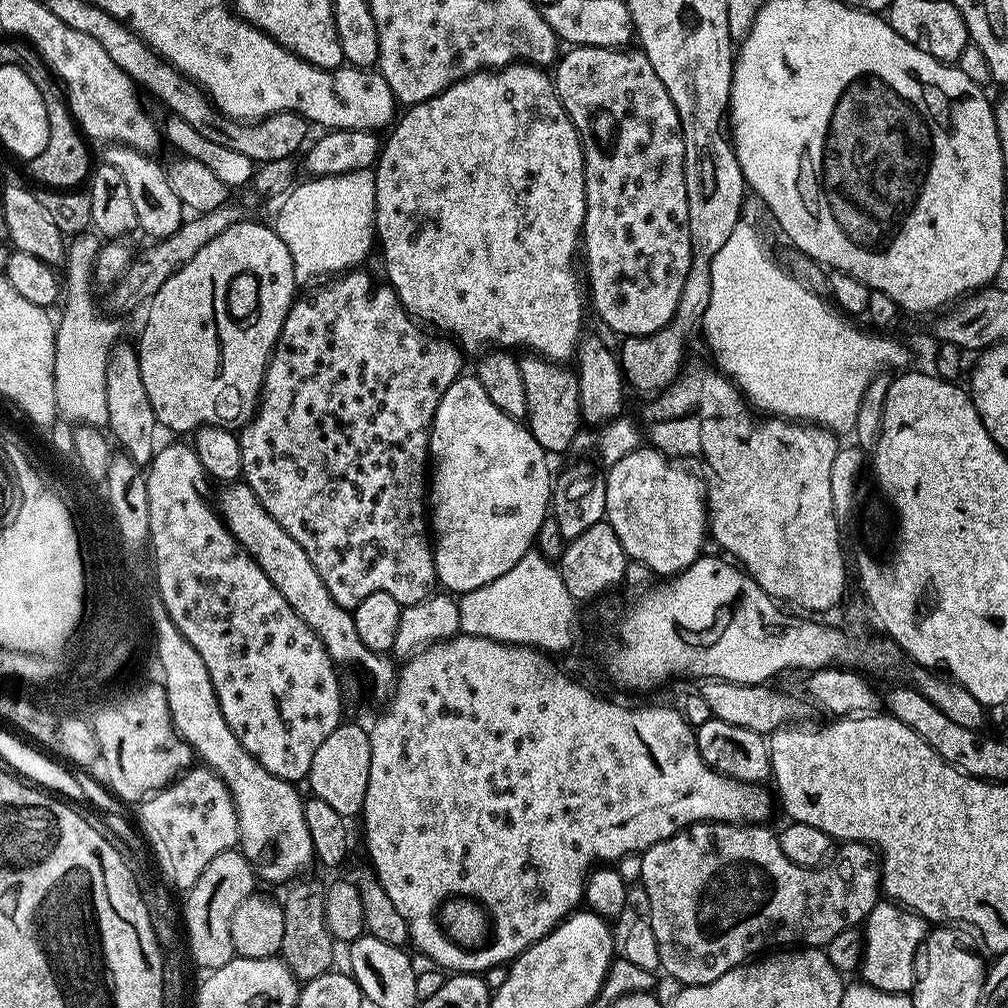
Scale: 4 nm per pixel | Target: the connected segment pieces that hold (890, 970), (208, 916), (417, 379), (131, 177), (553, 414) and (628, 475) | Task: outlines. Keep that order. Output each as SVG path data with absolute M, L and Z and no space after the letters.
M887 898L881 899L880 903L874 906L874 910L870 910L867 920L862 925L863 956L858 967L859 979L863 983L869 984L871 988L877 988L883 992L911 993L912 984L916 981L916 971L914 970L916 951L921 942L928 936L929 931L929 921L925 920L920 913Z
M240 850L223 852L202 870L198 882L187 889L188 901L182 904L182 924L186 929L186 948L203 970L226 966L234 958L230 936L231 918L239 904L257 891L257 870Z
M349 270L321 284L324 285L317 292L312 292L309 296L301 295L293 303L291 310L289 310L284 329L280 331L280 338L276 343L276 351L273 352L272 358L268 363L268 370L264 375L264 390L256 409L256 415L243 428L239 429L238 435L240 437L240 445L242 446L242 480L243 483L250 486L250 490L254 490L258 502L262 502L262 506L270 514L270 518L274 518L274 522L278 522L278 526L282 526L282 530L286 530L286 534L290 534L290 538L294 538L294 542L298 542L298 546L302 546L302 550L306 550L306 558L310 558L310 562L314 562L314 570L318 570L318 578L322 578L322 582L326 582L326 590L330 590L330 598L334 598L334 602L338 602L338 606L349 610L354 609L358 606L358 602L362 602L362 598L366 598L370 594L378 594L379 592L390 594L390 598L394 598L402 606L422 602L433 595L438 588L434 544L430 539L430 520L426 515L426 477L430 472L428 435L432 432L434 414L438 410L438 402L442 402L442 394L446 394L446 390L450 390L450 386L456 380L459 380L462 375L462 369L460 369L464 364L463 358L460 357L462 352L448 338L440 338L444 340L424 340L423 334L420 333L421 325L402 306L402 302L396 297L396 292L392 287L384 282L379 284L374 277L367 276L364 270Z
M108 144L105 147L103 163L114 166L118 174L126 182L130 189L130 198L134 202L134 214L139 231L145 232L153 241L162 241L168 236L174 235L180 225L186 220L186 209L178 194L170 187L165 165L159 164L149 153L140 152L136 148L126 148L122 144Z
M524 358L520 360L520 370L522 372L522 386L526 388L526 406L528 407L528 415L526 417L526 427L529 432L532 433L533 438L538 442L538 446L542 446L545 453L553 454L552 452L564 452L572 443L576 440L576 431L582 428L582 421L580 416L580 406L579 406L579 382L577 380L577 373L570 370L567 372L567 367L557 366L555 363L549 362L543 358Z
M641 446L636 449L635 452L631 452L630 454L626 454L626 458L622 458L622 462L614 462L610 467L607 469L608 476L605 475L603 477L604 485L606 486L606 510L604 511L605 517L606 517L606 523L611 526L611 528L614 530L614 534L618 534L618 542L622 542L622 550L627 554L629 561L636 561L640 563L644 567L648 567L650 572L652 574L655 574L657 577L658 575L664 576L660 578L671 578L676 575L678 572L685 572L686 569L688 569L689 566L691 566L692 563L694 563L696 560L700 559L702 553L705 551L704 548L704 536L706 540L706 533L708 532L708 514L706 511L706 492L705 489L702 487L701 481L699 479L696 480L694 477L691 476L690 473L687 472L684 468L679 468L679 463L673 462L669 457L665 456L663 453L657 452L655 448L651 446Z

